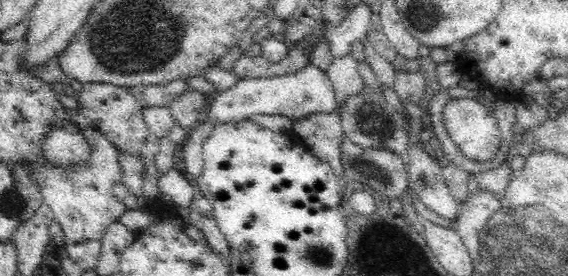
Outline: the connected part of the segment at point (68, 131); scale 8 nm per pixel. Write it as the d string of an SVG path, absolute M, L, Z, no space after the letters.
M74 123L52 125L39 146L41 154L59 160L61 166L84 164L90 158L90 145Z

